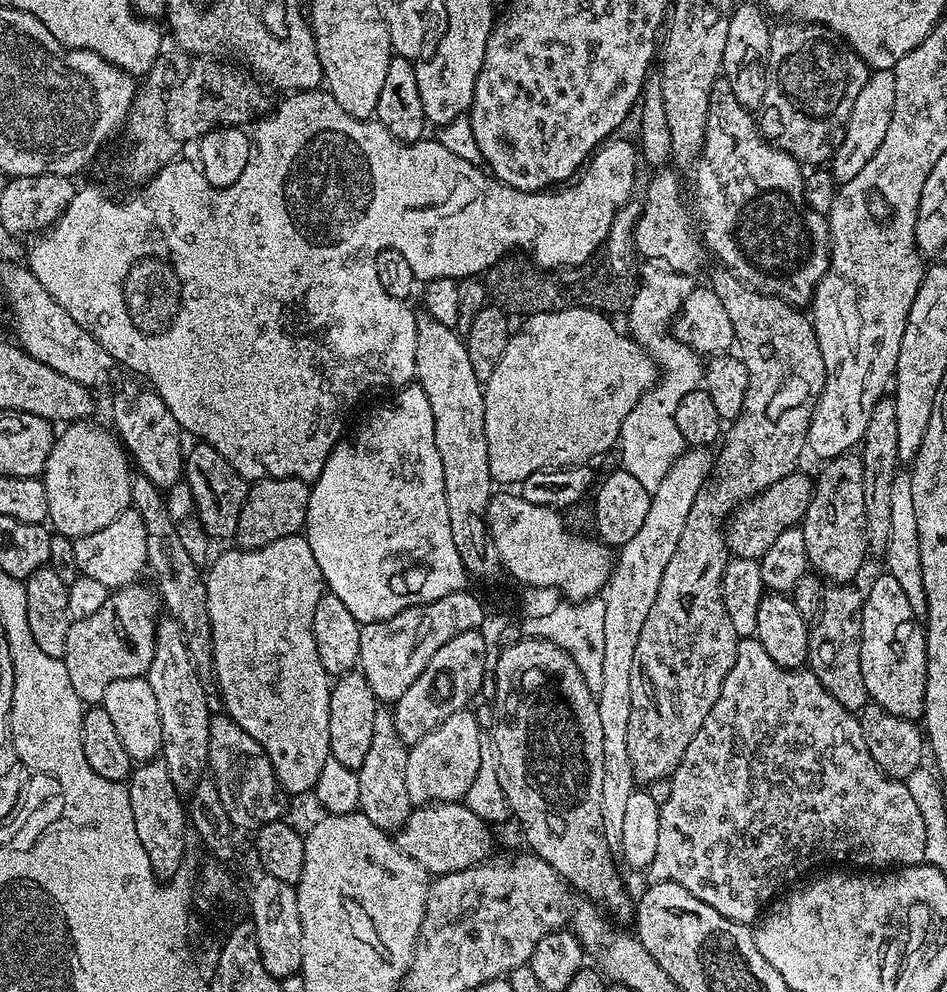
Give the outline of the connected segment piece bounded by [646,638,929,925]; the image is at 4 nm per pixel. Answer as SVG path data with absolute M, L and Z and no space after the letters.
M755 638L737 639L734 666L730 666L722 682L718 702L714 702L710 714L706 714L706 722L702 722L702 730L694 734L694 742L686 746L686 754L682 754L682 762L674 769L670 777L671 784L672 789L669 790L668 797L665 800L663 798L659 805L658 850L652 864L646 869L647 875L652 875L651 879L656 882L665 880L681 884L686 890L690 890L690 894L694 894L694 898L706 902L714 910L718 910L718 914L739 924L751 925L773 899L771 896L774 887L779 883L790 883L795 876L802 875L807 868L812 868L815 864L824 864L827 860L852 859L854 863L864 867L861 869L884 870L889 866L923 864L926 860L924 852L929 851L926 822L922 822L922 810L918 810L914 798L910 798L907 783L885 776L884 771L876 765L866 746L866 738L862 734L859 719L853 713L847 712L824 689L820 679L812 671L780 668L778 662L774 662L774 658L766 654L760 641Z

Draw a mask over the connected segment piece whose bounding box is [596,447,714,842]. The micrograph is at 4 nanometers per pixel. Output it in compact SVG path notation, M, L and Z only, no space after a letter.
M689 447L673 462L658 490L652 493L650 514L646 514L646 522L642 522L638 534L634 534L634 538L630 538L630 542L619 549L608 587L602 593L602 633L605 636L605 645L602 686L598 691L596 705L598 718L602 721L602 818L604 835L612 842L619 842L622 838L626 802L634 791L630 750L626 747L626 734L630 730L630 678L634 670L634 646L638 646L642 622L646 622L646 614L650 614L654 598L658 598L658 582L662 582L662 570L666 570L666 562L670 562L675 548L678 547L678 538L682 538L686 514L690 514L694 498L713 471L714 456L708 452L711 451L707 447Z

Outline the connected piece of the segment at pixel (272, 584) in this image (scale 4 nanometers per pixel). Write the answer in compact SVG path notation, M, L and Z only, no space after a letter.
M300 534L261 548L235 551L215 557L206 572L214 672L228 684L225 709L262 746L276 772L276 783L285 793L311 792L330 758L330 677L318 658L312 633L314 606L326 592L322 570L314 562L314 550Z

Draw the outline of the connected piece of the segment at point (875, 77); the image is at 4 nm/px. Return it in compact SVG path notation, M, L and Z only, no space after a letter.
M876 70L869 75L866 86L858 90L858 98L854 98L854 110L850 110L850 118L844 127L844 137L830 161L832 179L837 185L850 182L850 178L859 174L866 162L874 158L878 146L882 146L882 138L886 138L886 129L890 126L890 118L894 114L895 89L895 71Z

